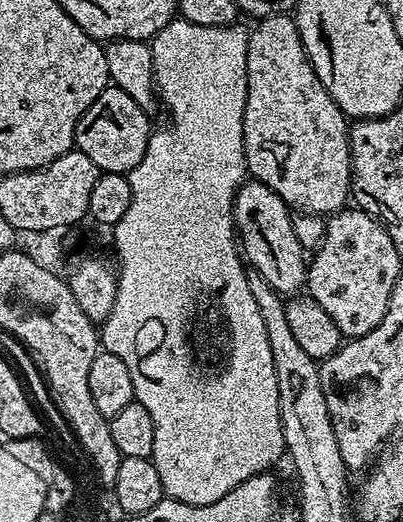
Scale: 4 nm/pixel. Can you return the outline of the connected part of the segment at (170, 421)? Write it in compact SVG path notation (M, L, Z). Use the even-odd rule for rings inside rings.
M174 18L150 41L158 100L163 107L164 104L168 107L169 124L165 128L157 127L153 131L152 137L148 139L146 154L142 154L142 162L138 162L138 166L134 166L134 170L127 173L130 206L114 227L118 298L114 300L114 310L110 312L110 318L104 320L102 325L103 351L118 354L118 358L126 362L130 378L134 382L135 403L146 406L150 419L154 422L154 450L150 459L158 470L158 478L162 478L165 497L194 506L218 502L218 498L234 490L234 486L246 482L251 476L257 476L259 472L269 471L273 467L271 464L286 452L278 406L278 378L274 378L274 358L270 354L270 341L266 339L266 326L262 322L258 302L254 302L254 294L250 294L250 282L246 282L246 264L238 247L238 237L232 219L232 203L236 191L246 179L244 111L248 93L246 54L250 32L247 27L240 27L198 26L183 18Z

